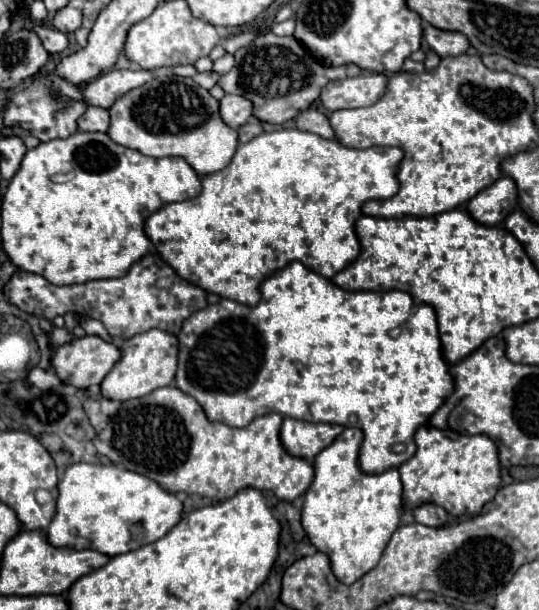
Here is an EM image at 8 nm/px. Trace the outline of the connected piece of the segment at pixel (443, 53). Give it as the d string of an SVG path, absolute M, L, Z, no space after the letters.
M423 23L423 39L441 59L463 55L469 47L469 39L465 39L465 35L453 31L441 31L429 23Z

